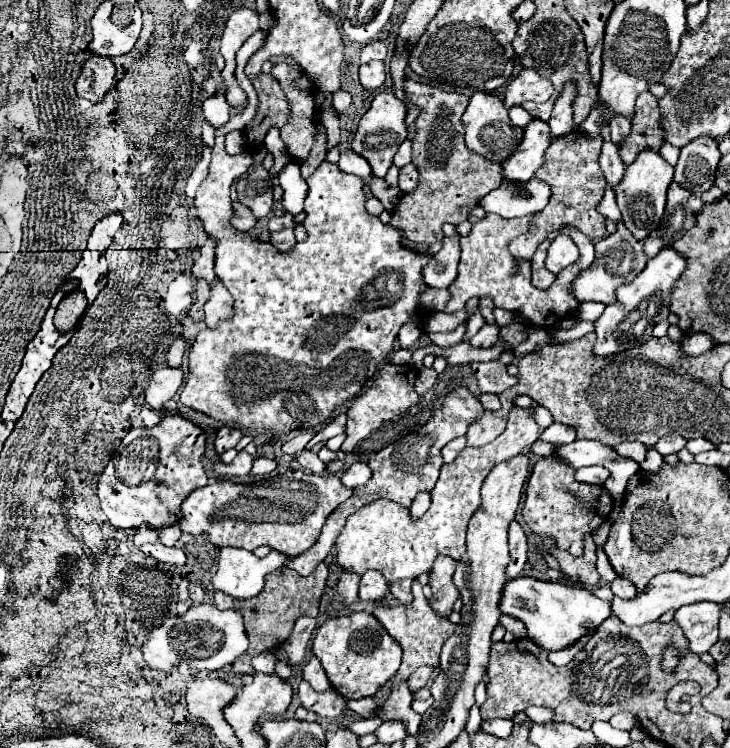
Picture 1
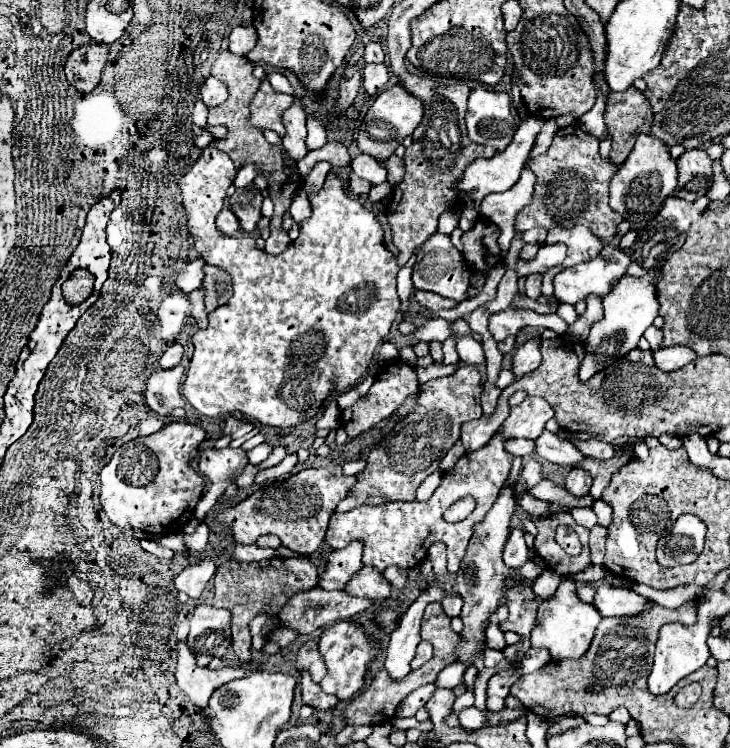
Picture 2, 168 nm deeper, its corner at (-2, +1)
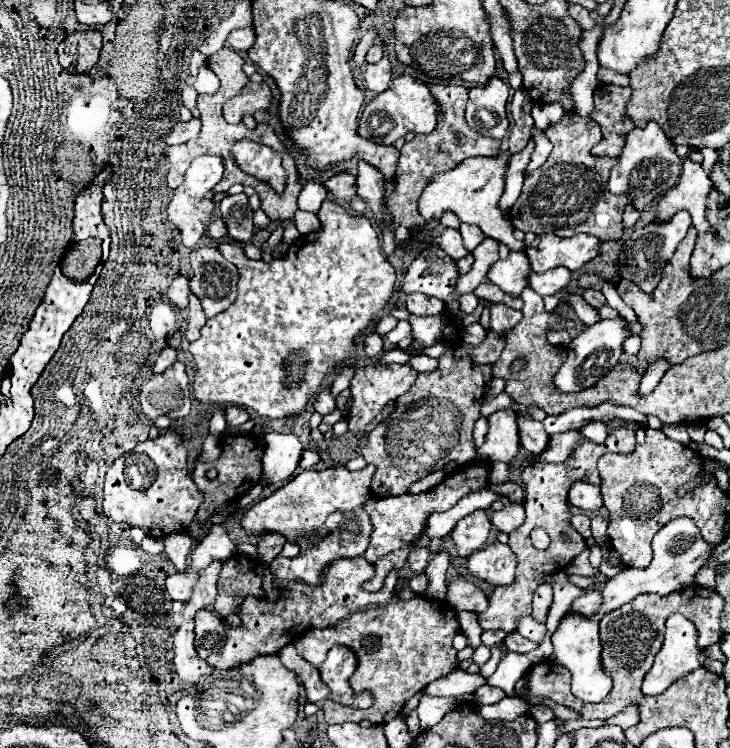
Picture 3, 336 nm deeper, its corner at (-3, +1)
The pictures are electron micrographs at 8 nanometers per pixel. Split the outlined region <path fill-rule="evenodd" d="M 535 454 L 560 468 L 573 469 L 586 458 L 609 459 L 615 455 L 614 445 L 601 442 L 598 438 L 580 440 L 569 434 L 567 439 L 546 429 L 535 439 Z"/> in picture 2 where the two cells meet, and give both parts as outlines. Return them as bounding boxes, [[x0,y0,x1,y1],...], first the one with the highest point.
[[535,429,586,469],[566,434,616,459]]

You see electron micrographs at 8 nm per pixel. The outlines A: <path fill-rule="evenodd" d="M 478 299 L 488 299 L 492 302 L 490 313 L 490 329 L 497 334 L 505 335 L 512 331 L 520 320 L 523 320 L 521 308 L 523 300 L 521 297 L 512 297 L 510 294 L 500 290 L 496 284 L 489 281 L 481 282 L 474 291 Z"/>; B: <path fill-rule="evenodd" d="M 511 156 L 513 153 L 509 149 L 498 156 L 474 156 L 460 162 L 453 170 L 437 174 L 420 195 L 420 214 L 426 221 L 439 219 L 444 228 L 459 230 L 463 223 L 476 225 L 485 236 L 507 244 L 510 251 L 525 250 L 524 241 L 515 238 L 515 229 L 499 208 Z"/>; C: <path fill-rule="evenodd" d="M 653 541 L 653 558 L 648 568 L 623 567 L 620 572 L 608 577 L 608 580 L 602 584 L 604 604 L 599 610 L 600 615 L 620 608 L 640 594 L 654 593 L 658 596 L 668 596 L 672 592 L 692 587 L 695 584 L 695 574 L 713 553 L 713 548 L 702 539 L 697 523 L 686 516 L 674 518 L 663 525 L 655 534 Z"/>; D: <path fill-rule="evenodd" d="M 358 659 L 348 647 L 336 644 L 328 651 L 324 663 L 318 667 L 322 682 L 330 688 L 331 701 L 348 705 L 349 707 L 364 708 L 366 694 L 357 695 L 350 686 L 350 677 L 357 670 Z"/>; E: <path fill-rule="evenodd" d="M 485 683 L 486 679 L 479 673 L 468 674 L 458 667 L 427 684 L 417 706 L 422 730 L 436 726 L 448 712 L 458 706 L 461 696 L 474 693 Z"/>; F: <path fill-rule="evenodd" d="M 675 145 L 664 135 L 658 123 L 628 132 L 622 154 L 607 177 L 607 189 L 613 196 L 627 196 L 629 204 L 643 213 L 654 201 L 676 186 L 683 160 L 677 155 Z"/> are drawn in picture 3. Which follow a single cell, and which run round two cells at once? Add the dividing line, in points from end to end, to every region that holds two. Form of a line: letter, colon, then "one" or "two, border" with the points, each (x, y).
A: two, border (492, 303), (504, 303), (520, 310)
B: two, border (438, 218), (446, 210), (451, 210), (463, 222)
C: one
D: one
E: two, border (423, 695), (453, 696), (459, 699)
F: one

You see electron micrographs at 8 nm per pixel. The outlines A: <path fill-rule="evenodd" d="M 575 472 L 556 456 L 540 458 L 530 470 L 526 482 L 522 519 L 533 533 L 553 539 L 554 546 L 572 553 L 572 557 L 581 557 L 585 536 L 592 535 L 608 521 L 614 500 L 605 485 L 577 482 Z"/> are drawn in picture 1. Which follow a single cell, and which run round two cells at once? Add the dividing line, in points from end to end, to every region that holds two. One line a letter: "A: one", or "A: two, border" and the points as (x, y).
A: one

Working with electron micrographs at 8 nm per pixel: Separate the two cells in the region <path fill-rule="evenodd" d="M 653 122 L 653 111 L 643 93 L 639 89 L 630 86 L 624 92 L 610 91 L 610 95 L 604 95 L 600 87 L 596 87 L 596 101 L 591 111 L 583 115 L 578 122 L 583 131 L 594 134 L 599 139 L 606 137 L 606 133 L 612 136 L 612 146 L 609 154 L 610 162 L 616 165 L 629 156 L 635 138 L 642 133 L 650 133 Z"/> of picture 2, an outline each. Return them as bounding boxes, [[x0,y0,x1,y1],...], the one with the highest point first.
[[604,86,653,165],[578,87,608,140]]

